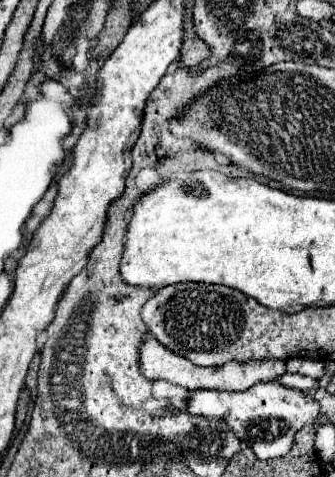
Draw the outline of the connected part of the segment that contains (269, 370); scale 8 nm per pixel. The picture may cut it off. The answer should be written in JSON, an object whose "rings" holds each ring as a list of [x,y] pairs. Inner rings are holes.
{"rings":[[[145,335],[141,341],[141,349],[139,349],[139,371],[147,377],[147,379],[163,379],[175,385],[181,385],[189,391],[195,389],[219,389],[219,391],[241,391],[241,389],[249,389],[251,385],[259,383],[259,381],[271,381],[277,379],[279,375],[285,373],[285,361],[251,361],[251,363],[237,363],[237,361],[229,361],[221,367],[199,367],[195,363],[191,363],[189,359],[169,351],[167,347],[163,347],[153,335]]]}

